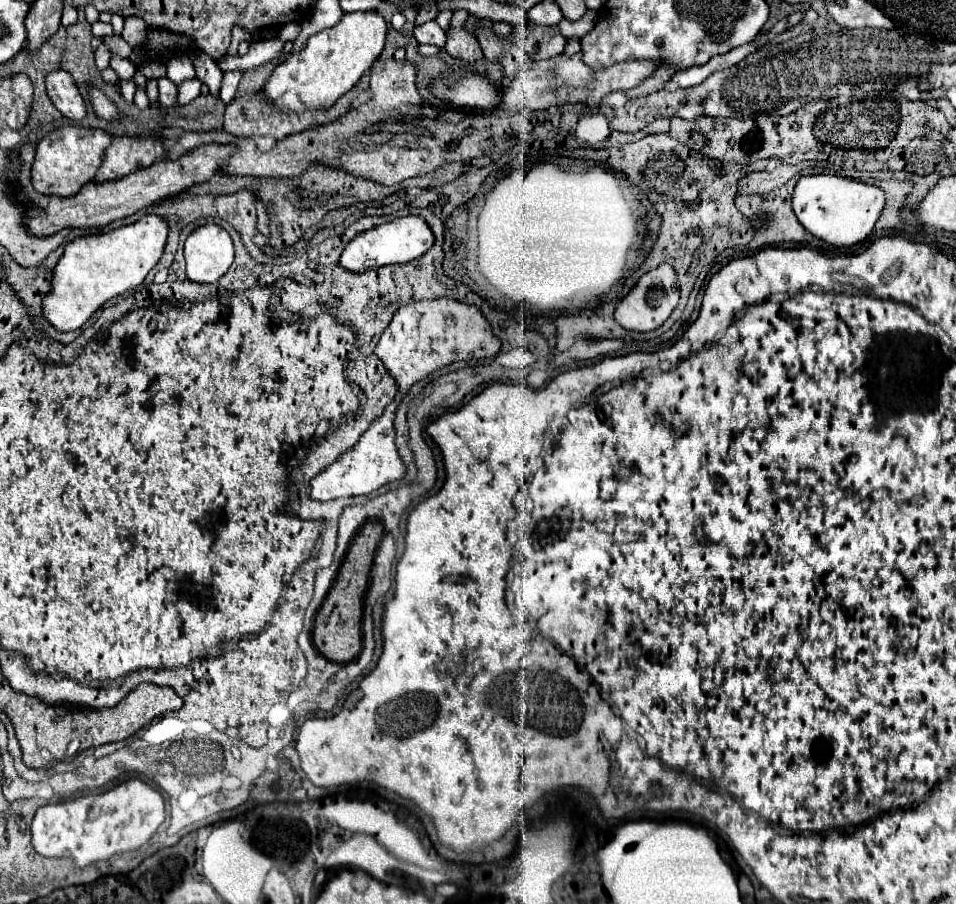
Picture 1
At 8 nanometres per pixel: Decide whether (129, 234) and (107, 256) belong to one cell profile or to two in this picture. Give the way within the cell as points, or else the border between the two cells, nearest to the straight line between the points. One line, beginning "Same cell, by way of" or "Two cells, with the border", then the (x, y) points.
Same cell, by way of (117, 243)

